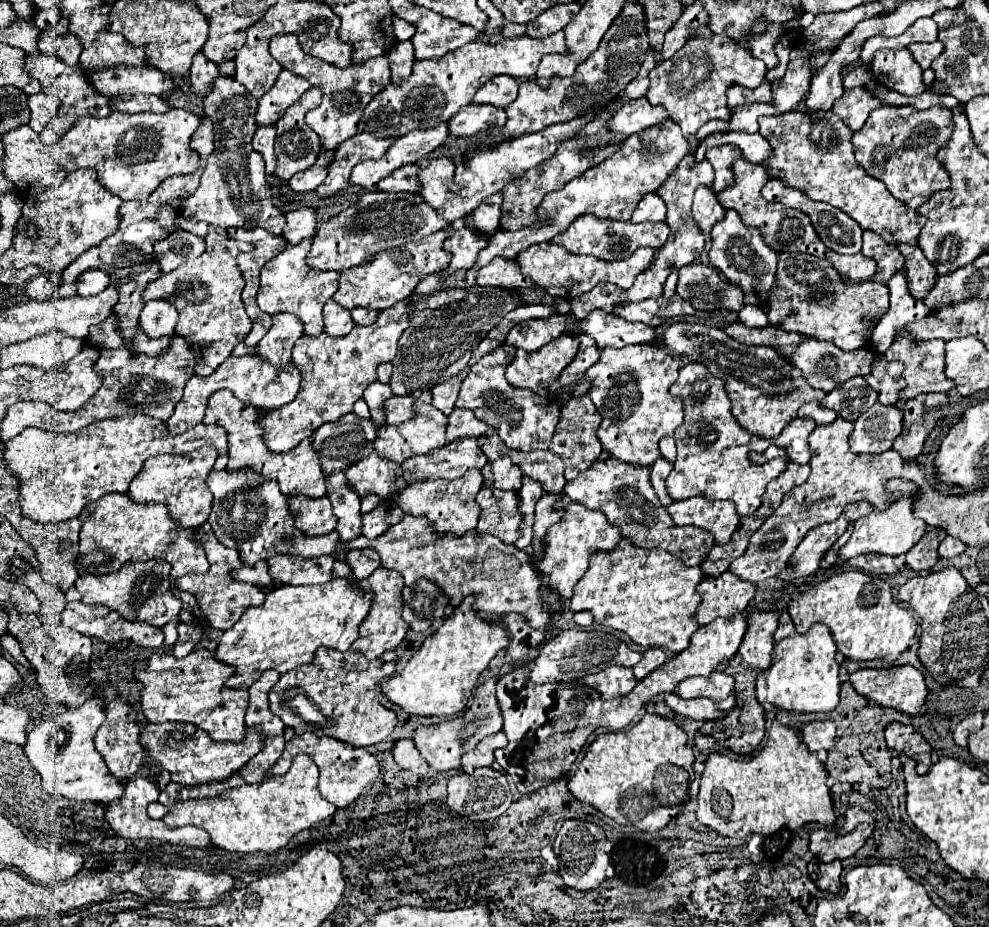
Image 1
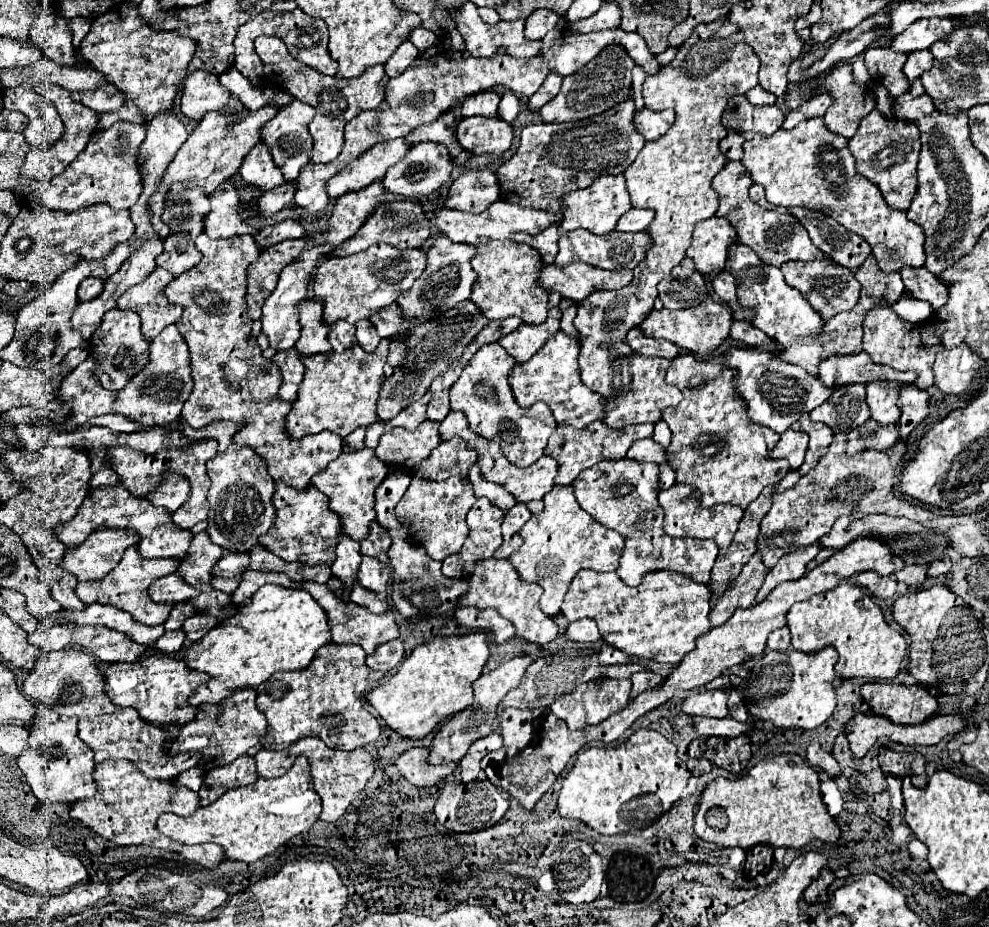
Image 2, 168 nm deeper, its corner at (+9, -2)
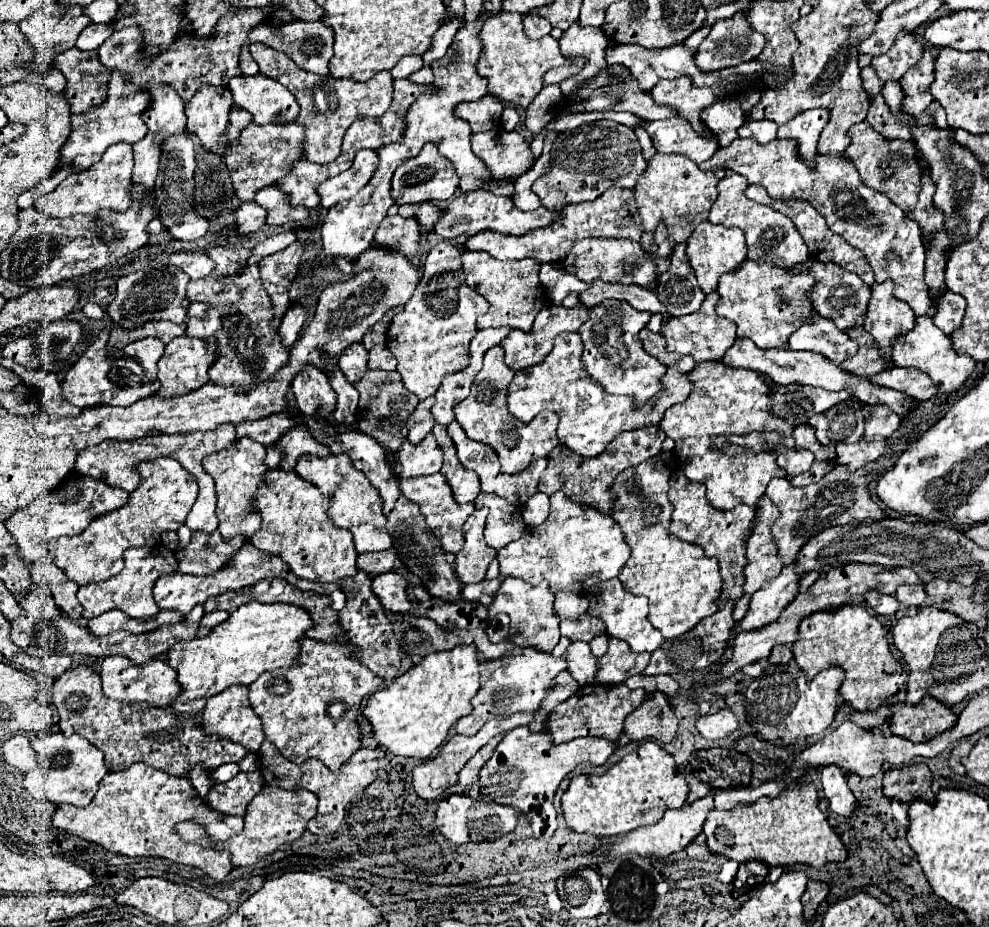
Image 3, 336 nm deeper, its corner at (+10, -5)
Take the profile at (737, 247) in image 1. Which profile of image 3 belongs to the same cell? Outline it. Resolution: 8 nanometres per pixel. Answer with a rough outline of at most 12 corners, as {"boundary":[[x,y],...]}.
{"boundary":[[810,311],[788,347],[820,353],[834,363],[858,345],[830,319]]}

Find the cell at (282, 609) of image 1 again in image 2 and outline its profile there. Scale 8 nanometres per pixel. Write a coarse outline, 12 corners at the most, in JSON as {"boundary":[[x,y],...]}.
{"boundary":[[267,584],[181,650],[221,702],[331,642],[323,608]]}

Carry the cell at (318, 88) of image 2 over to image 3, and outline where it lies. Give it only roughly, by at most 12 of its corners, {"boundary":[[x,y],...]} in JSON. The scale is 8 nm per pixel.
{"boundary":[[252,43],[260,73],[298,101],[304,157],[332,163],[346,129],[380,117],[392,75],[320,77]]}

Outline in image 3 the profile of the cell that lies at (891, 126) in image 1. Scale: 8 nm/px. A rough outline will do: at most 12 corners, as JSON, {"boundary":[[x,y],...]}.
{"boundary":[[868,121],[844,155],[860,181],[902,211],[922,185],[916,143],[886,139]]}

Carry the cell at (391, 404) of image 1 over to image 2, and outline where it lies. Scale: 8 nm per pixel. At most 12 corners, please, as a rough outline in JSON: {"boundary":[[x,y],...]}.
{"boundary":[[431,392],[401,410],[391,426],[415,430],[425,420]]}

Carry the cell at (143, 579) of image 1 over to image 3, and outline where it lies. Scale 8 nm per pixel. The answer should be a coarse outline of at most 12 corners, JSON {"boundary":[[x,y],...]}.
{"boundary":[[164,545],[134,547],[124,569],[82,585],[78,601],[90,619],[120,609],[154,619],[152,587],[178,571]]}

